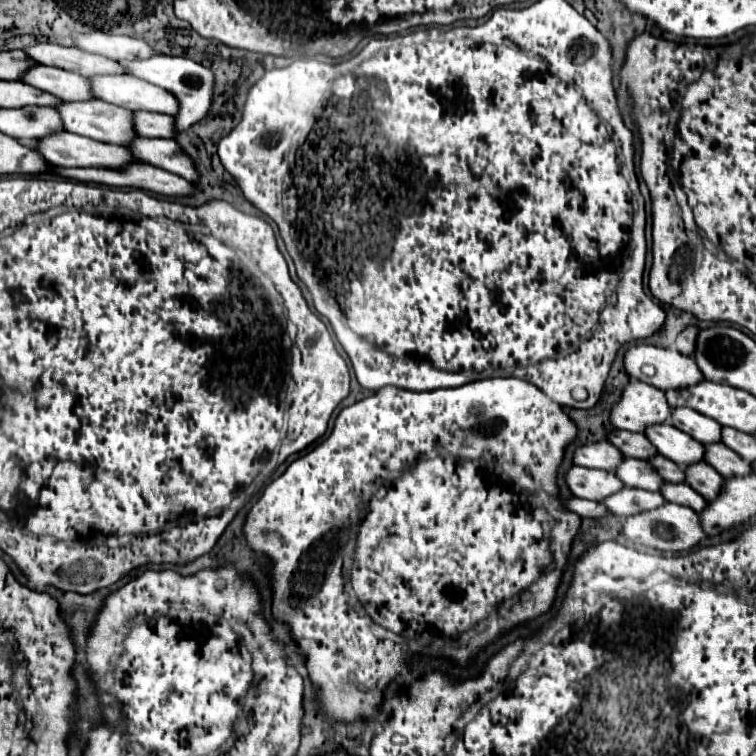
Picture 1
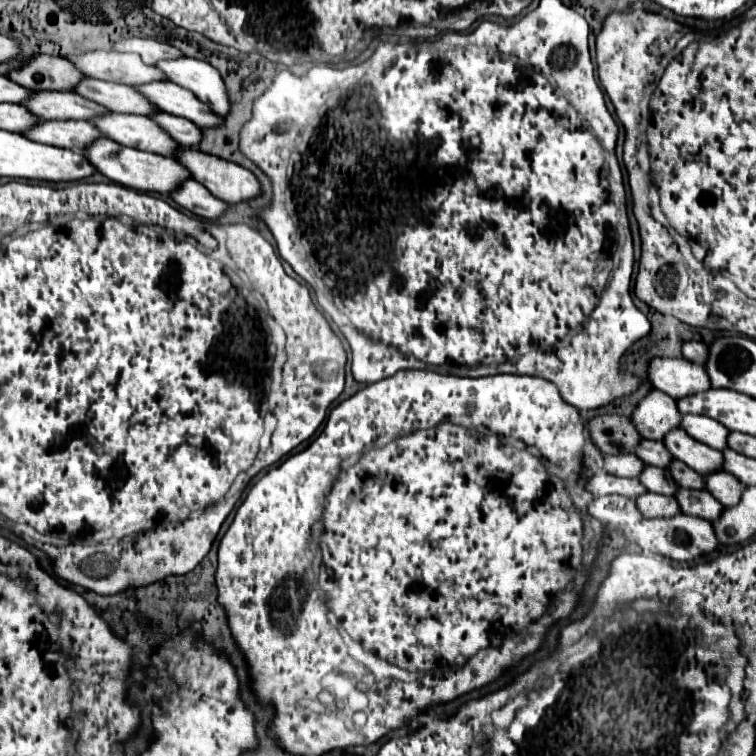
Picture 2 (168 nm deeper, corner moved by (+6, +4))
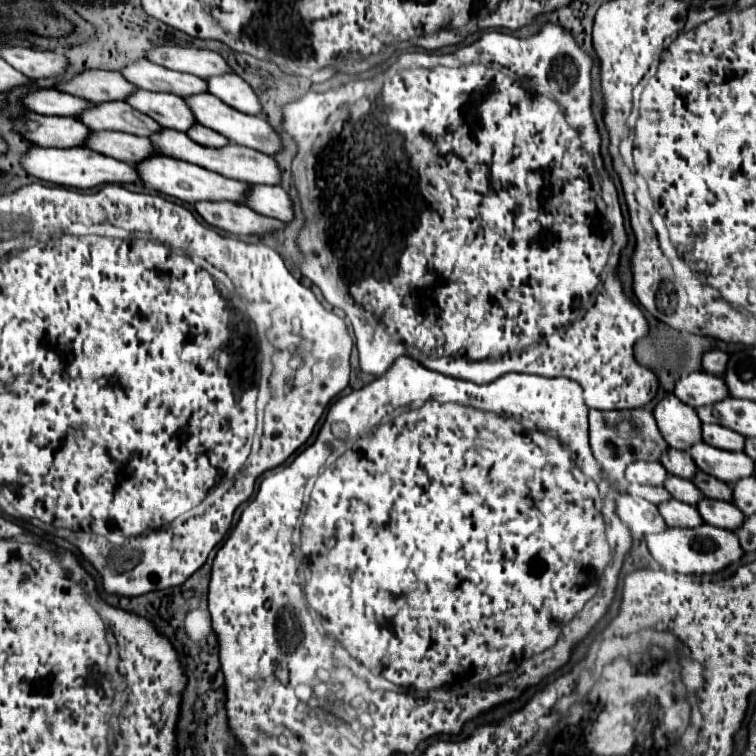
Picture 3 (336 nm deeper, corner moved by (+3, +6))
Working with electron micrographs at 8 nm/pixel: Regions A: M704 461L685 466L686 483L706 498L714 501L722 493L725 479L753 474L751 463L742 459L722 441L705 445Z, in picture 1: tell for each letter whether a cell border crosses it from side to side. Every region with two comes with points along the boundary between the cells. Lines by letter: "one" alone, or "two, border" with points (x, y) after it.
A: two, border (704, 461), (709, 463), (724, 479)

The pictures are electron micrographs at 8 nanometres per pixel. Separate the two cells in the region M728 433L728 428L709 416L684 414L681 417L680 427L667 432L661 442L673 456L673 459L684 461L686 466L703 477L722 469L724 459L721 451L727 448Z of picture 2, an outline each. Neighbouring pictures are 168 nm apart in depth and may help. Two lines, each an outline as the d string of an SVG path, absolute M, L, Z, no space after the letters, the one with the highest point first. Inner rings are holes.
M684 414L681 417L680 428L694 440L715 450L722 451L727 448L728 428L709 416Z
M683 428L670 430L661 442L673 459L684 461L686 466L698 472L702 477L722 469L724 459L721 451L694 440Z

